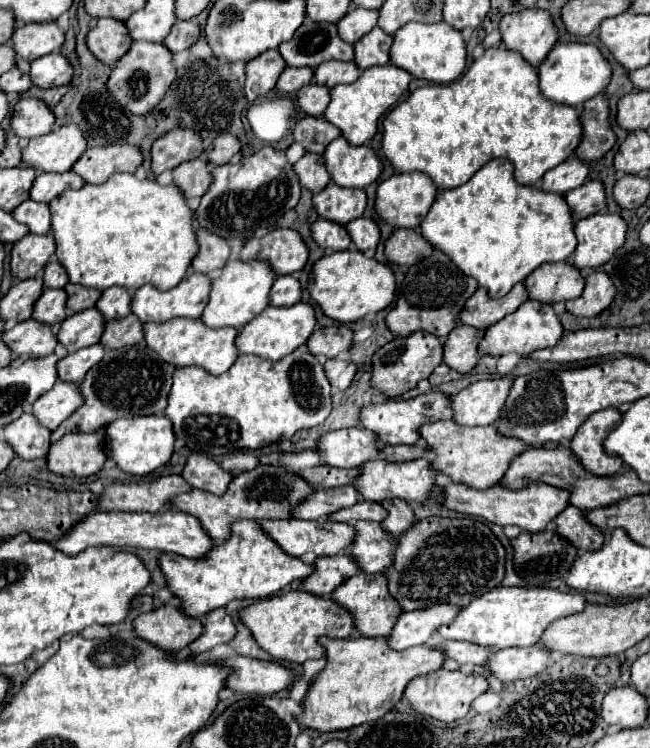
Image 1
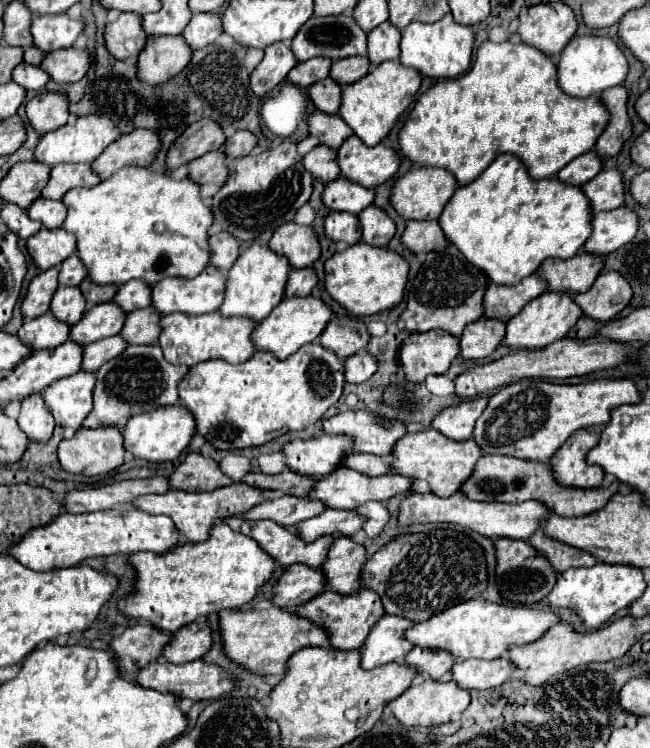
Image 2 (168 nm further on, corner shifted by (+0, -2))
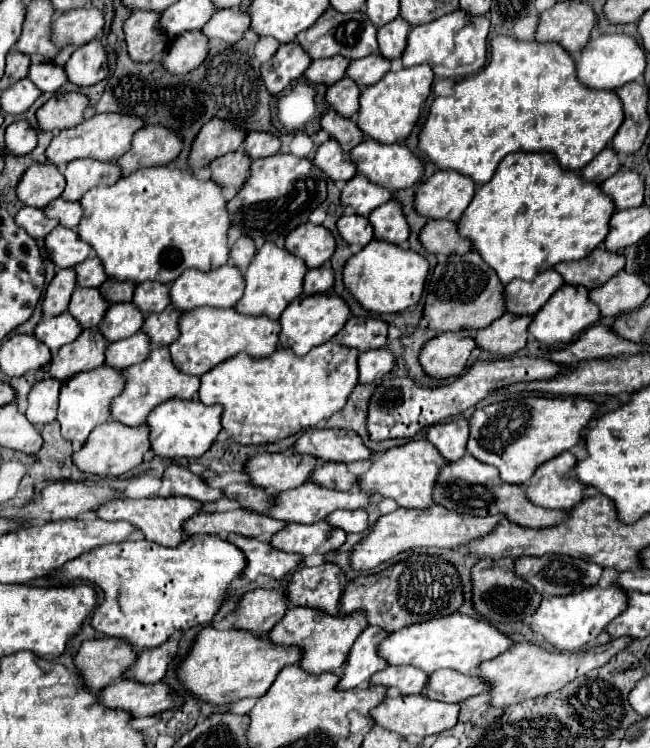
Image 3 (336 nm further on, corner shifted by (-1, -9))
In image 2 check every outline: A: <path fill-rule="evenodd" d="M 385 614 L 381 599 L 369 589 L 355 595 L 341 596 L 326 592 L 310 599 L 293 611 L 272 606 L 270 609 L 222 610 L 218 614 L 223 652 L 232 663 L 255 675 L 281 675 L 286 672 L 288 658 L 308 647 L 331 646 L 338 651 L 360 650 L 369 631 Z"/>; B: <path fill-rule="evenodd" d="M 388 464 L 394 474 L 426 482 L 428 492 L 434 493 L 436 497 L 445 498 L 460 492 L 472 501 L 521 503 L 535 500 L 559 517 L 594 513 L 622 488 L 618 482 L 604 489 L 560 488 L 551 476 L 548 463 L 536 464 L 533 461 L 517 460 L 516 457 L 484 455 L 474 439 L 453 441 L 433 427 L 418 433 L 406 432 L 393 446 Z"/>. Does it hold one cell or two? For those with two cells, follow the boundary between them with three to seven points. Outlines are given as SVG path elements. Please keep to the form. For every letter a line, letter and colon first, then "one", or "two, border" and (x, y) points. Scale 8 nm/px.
A: two, border (293, 610), (299, 616), (317, 624), (326, 634), (328, 645)
B: two, border (482, 454), (468, 476), (458, 487), (459, 491)

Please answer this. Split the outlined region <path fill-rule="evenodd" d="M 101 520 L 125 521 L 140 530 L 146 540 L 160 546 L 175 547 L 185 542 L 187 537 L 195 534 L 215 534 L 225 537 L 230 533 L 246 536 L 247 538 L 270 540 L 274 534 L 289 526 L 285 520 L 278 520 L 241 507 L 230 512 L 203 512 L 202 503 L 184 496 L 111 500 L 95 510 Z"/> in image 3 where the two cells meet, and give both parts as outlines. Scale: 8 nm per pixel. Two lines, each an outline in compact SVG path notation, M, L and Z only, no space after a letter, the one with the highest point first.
M157 496L139 500L124 497L124 499L111 500L102 504L95 512L101 520L129 522L131 526L143 533L146 540L167 547L175 547L185 542L187 535L184 531L184 523L193 516L203 513L202 503L184 496Z
M241 507L230 512L203 512L184 523L187 537L195 534L215 534L225 537L230 533L247 538L270 540L274 534L289 526L285 520L278 520Z

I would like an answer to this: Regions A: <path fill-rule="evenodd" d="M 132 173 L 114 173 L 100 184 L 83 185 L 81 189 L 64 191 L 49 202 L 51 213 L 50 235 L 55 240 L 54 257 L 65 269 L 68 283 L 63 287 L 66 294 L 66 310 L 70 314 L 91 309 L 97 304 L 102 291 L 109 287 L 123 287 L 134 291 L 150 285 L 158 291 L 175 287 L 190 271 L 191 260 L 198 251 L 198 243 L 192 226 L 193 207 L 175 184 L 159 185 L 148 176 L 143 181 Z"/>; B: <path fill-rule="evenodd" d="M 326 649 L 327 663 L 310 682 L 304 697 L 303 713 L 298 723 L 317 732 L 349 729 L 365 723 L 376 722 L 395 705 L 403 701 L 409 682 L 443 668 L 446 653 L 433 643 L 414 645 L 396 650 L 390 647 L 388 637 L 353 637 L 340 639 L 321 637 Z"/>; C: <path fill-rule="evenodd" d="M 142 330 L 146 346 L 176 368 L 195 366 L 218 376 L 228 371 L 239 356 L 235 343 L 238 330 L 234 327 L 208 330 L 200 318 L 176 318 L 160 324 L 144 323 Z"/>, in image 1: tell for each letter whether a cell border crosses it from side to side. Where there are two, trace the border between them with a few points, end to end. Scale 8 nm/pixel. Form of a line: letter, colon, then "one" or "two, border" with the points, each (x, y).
A: two, border (68, 283), (85, 286), (101, 291)
B: one
C: one

